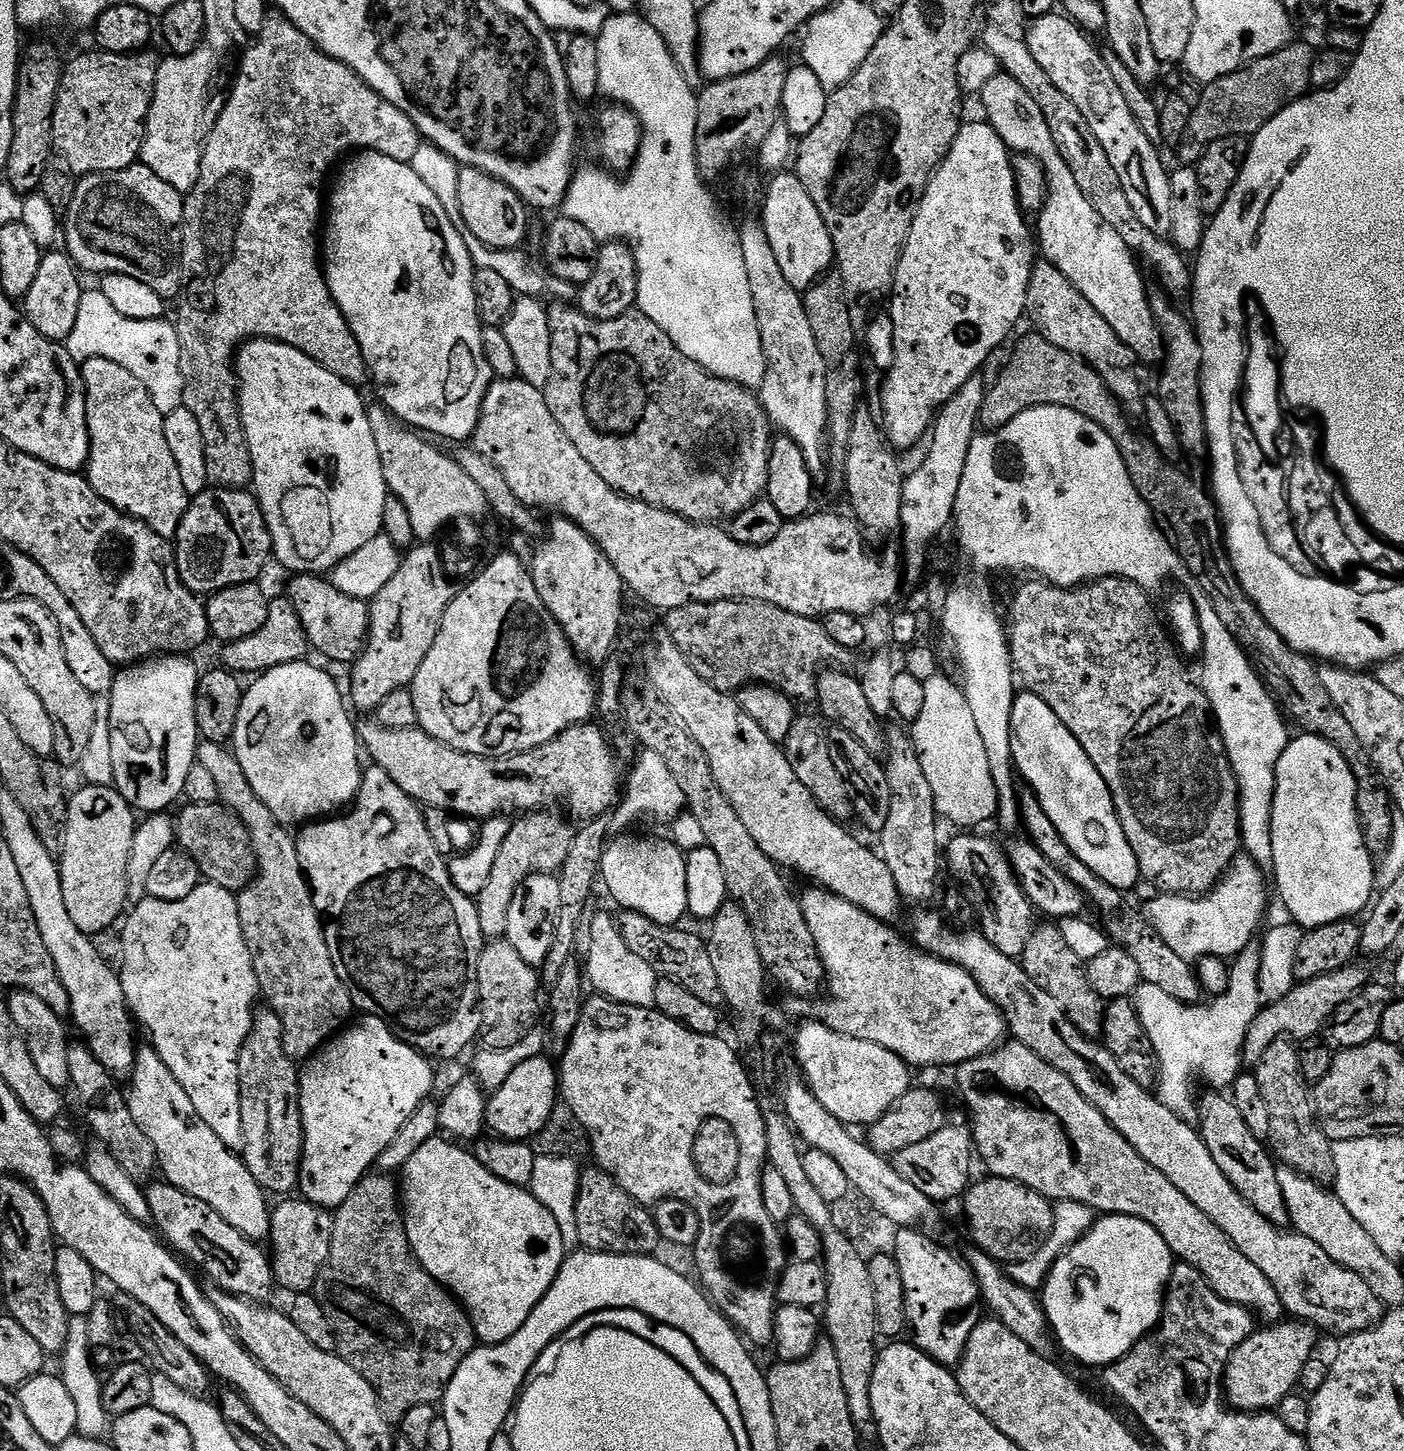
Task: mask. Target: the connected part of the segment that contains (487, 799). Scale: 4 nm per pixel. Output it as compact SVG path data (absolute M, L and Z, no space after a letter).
M364 718L364 721L359 721L359 723L356 724L356 739L360 742L360 747L363 749L363 751L366 753L367 759L368 756L373 765L375 767L381 768L382 770L386 770L386 774L390 774L390 778L394 778L394 782L398 782L398 786L402 786L402 790L406 790L406 794L410 794L410 798L414 798L417 802L417 804L423 806L425 809L427 808L437 808L438 810L446 811L449 814L455 814L457 816L473 816L474 819L477 820L477 822L483 822L489 818L500 818L503 817L503 812L520 812L516 814L532 814L535 813L537 810L544 810L544 809L536 809L536 808L544 808L547 806L547 804L552 804L555 802L555 800L564 800L564 804L566 807L569 808L570 811L573 812L574 815L577 816L578 819L580 819L580 822L589 822L593 820L598 820L604 817L607 817L609 813L613 811L614 808L616 808L618 801L621 799L622 796L622 781L625 779L626 772L625 769L620 769L620 760L616 756L612 756L612 744L610 741L607 740L606 737L604 737L604 732L600 728L595 728L595 723L589 722L587 724L576 724L573 728L568 728L567 731L564 732L564 735L560 736L558 739L552 741L550 744L543 744L541 748L535 748L532 752L520 752L517 756L502 756L502 757L495 757L495 756L475 756L474 754L466 754L462 750L454 750L451 748L448 744L443 744L442 742L438 742L438 738L434 738L430 734L426 734L421 730L420 727L410 728L410 729L388 729L386 726L379 723L379 721L376 718Z

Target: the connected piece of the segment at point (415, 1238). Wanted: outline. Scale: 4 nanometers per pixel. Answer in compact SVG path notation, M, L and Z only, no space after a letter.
M433 1138L424 1143L421 1149L414 1154L414 1158L410 1158L410 1162L406 1162L406 1166L402 1169L402 1177L404 1176L404 1180L402 1179L404 1225L412 1249L420 1260L420 1265L438 1283L443 1284L464 1305L468 1315L471 1316L472 1324L476 1328L477 1341L484 1346L501 1344L514 1338L522 1330L526 1321L531 1318L532 1311L540 1305L542 1298L552 1289L552 1285L560 1277L560 1269L563 1268L566 1259L566 1251L564 1252L566 1233L564 1229L560 1228L554 1214L550 1214L550 1210L542 1202L538 1202L538 1198L532 1195L528 1188L519 1188L513 1184L508 1184L502 1178L490 1174L490 1170L486 1170L486 1166L482 1166L482 1162L476 1157L475 1151L468 1149L467 1152L464 1148L467 1147L448 1138Z

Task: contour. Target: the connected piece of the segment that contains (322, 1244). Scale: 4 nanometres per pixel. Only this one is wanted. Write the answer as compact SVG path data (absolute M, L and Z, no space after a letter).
M284 1198L279 1201L280 1205L273 1207L271 1209L272 1214L272 1234L270 1237L270 1245L272 1244L272 1248L270 1247L270 1259L272 1261L272 1272L276 1275L277 1285L282 1289L289 1288L292 1291L292 1294L308 1294L313 1291L312 1287L317 1287L318 1281L321 1279L322 1273L324 1271L324 1265L327 1264L328 1259L330 1258L330 1252L332 1250L332 1239L334 1238L334 1216L329 1209L320 1208L316 1204L312 1204L309 1200L303 1198Z

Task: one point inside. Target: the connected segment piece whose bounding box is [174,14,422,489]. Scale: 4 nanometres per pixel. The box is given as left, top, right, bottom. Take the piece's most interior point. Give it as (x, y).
(252, 262)

